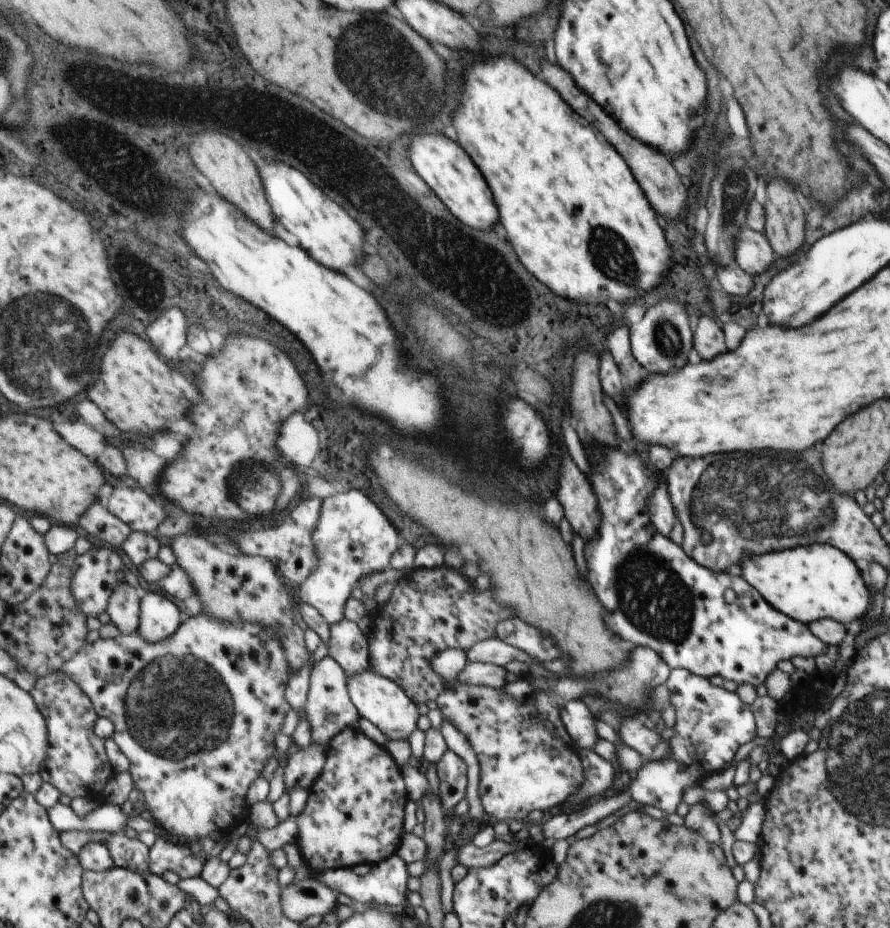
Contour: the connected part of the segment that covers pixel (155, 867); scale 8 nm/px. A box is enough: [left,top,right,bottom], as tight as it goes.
[149,838,206,878]

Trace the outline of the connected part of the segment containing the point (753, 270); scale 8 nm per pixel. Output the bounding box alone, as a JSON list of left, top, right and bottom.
[734,226,777,277]

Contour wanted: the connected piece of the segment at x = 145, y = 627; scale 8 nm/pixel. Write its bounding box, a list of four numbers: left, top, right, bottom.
[140,591,182,643]

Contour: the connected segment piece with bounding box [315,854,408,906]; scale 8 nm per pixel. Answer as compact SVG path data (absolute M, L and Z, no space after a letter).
M388 856L387 860L380 860L377 864L369 867L367 874L359 876L353 869L335 869L325 871L315 875L317 880L327 884L329 888L345 894L355 900L355 902L368 902L385 906L404 906L407 905L405 894L407 892L406 880L408 872L406 864L398 857Z

